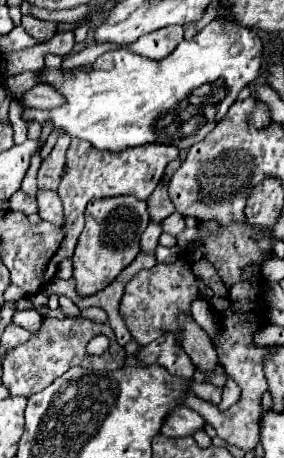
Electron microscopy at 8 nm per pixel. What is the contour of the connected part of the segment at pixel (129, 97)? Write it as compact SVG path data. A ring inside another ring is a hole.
M216 16L206 28L202 28L192 40L184 40L180 42L174 52L162 60L150 60L150 58L144 58L144 56L138 56L138 54L132 54L128 50L112 50L112 52L106 52L102 54L96 62L94 62L94 68L90 74L84 74L84 72L76 72L76 70L66 70L62 72L60 68L52 70L52 68L44 68L40 72L40 78L48 84L52 84L54 88L62 90L68 98L68 102L56 110L24 110L24 120L38 120L38 122L46 122L46 120L52 120L54 122L54 128L64 128L66 134L70 134L72 138L80 138L80 140L88 140L92 142L92 146L100 148L100 150L112 150L112 152L120 152L128 146L138 146L138 144L146 144L146 142L160 142L160 144L172 144L180 150L188 150L192 148L194 144L198 144L200 140L204 140L208 136L208 132L214 130L214 126L224 118L224 114L228 112L228 108L234 104L236 96L242 92L242 88L246 88L250 82L254 82L260 74L260 68L262 68L262 52L264 52L264 46L262 46L262 40L250 30L250 28L244 28L232 20L226 20L224 16Z

